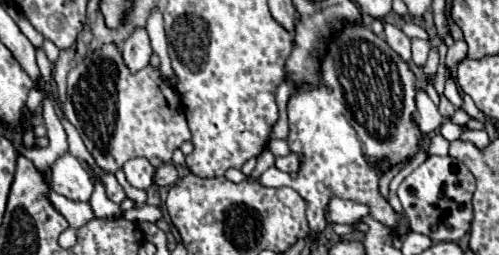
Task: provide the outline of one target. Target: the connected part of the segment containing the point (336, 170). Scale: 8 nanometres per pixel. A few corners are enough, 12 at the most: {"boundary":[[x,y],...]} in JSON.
{"boundary":[[362,25],[288,103],[292,189],[398,229],[380,177],[428,137],[414,73]]}

